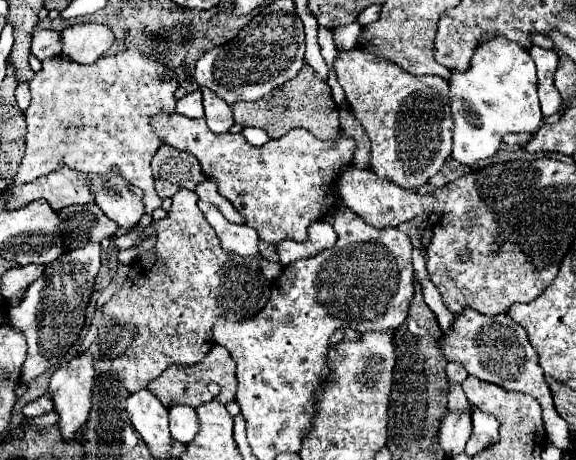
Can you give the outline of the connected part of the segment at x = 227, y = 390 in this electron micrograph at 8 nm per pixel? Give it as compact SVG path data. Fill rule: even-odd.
M215 344L209 354L205 356L205 360L197 362L195 366L169 366L161 376L157 376L155 380L149 382L147 386L165 408L169 406L177 406L177 404L189 404L189 406L199 406L211 400L217 400L221 404L229 404L235 400L235 390L237 390L237 378L235 378L235 360L231 358L231 354Z

